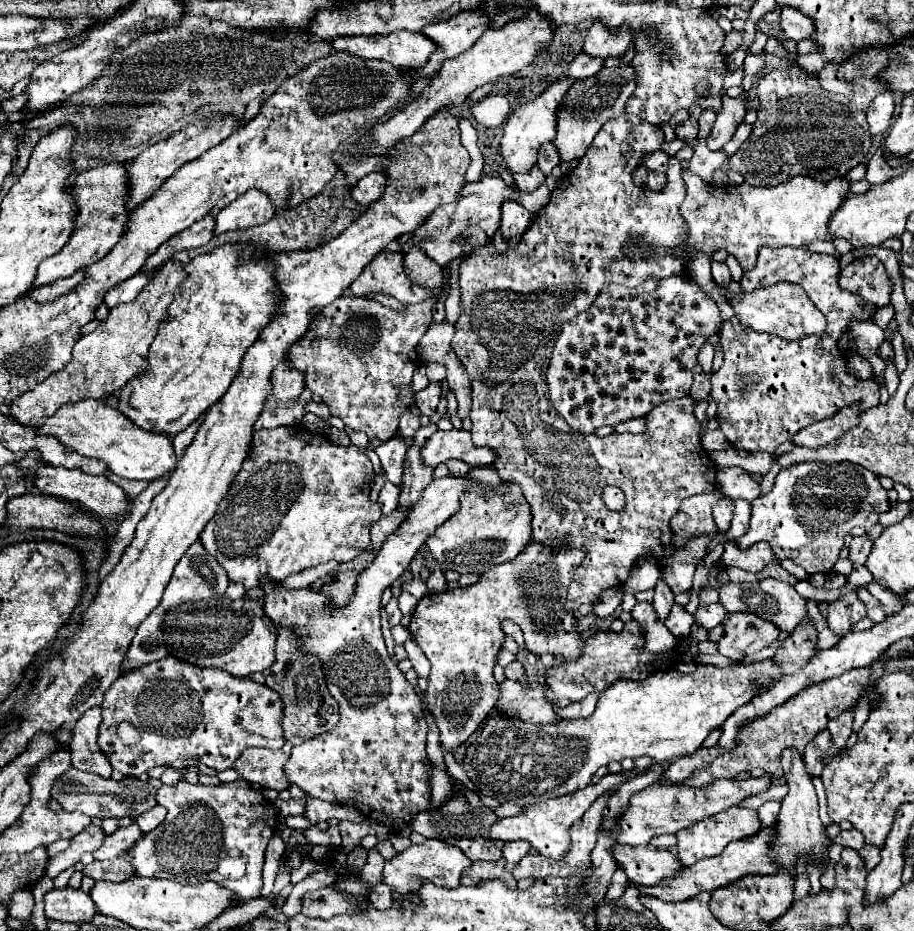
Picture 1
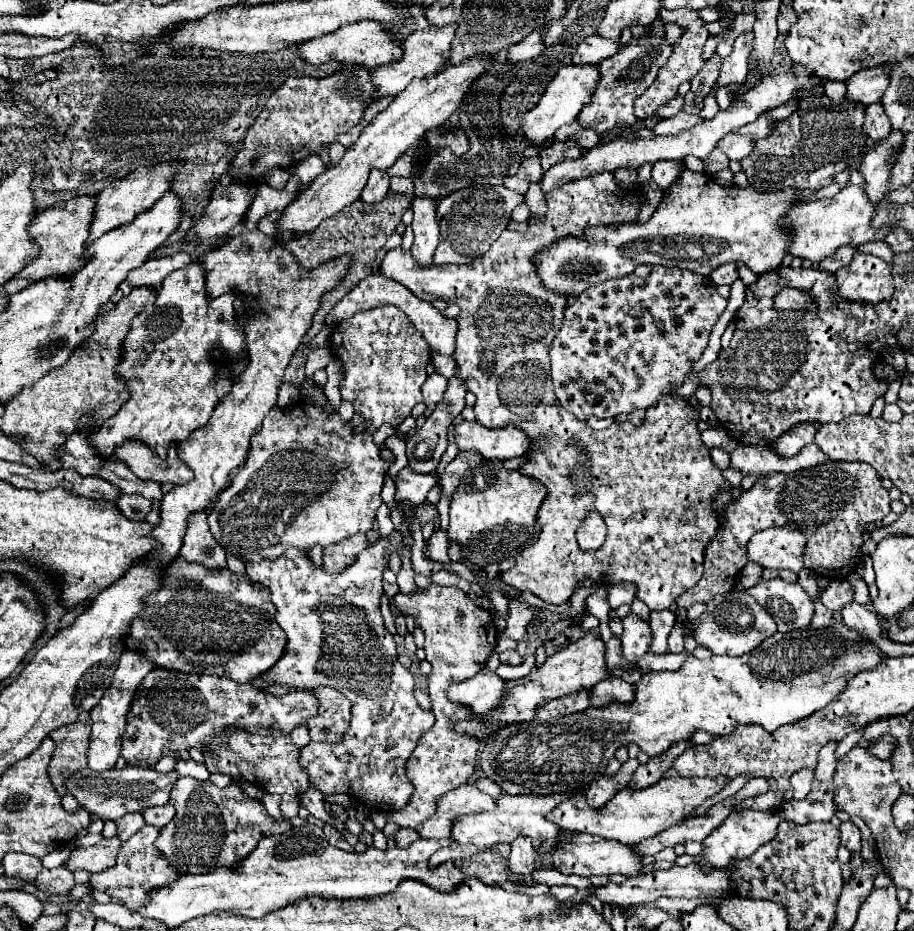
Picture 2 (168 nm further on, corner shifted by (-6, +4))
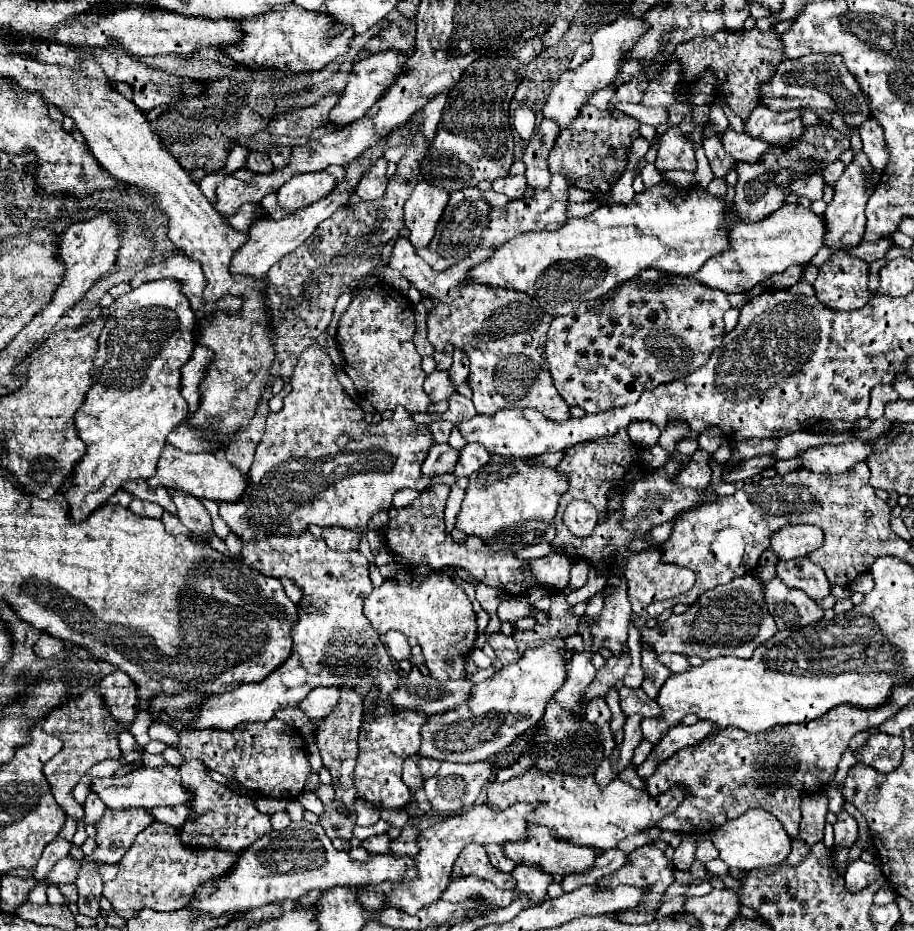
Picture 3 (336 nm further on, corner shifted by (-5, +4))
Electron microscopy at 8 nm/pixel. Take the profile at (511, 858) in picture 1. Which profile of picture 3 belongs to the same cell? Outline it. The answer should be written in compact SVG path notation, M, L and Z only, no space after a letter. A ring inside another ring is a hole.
M517 865L511 875L517 881L517 889L527 893L529 899L533 901L533 905L541 903L547 895L547 887L553 881L553 875L545 873L543 869L537 869L533 865Z

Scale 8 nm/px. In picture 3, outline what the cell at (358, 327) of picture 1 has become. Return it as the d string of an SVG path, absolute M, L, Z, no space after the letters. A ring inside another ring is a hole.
M383 281L357 291L349 309L341 317L337 345L345 357L343 369L355 383L359 397L367 399L379 415L387 409L395 411L397 405L405 407L409 413L427 411L431 405L423 391L425 373L421 369L421 355L415 349L413 335L415 317L411 301Z

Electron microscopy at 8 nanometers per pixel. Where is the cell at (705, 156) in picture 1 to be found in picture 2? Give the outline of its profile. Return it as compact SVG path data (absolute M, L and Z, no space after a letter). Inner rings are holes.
M728 133L720 143L718 147L728 155L728 159L744 159L752 153L754 149L754 139L748 139L744 135L738 135L738 133Z

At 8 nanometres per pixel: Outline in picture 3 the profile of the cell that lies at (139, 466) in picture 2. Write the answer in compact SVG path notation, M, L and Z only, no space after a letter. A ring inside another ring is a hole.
M167 445L157 463L157 473L149 477L147 483L157 487L177 487L199 499L205 497L213 501L237 501L247 487L247 477L243 477L233 465L229 465L225 457L217 457L213 453L181 453L181 449Z

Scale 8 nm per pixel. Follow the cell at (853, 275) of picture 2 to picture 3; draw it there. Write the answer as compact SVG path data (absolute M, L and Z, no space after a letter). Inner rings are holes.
M837 251L819 269L819 277L813 283L813 287L815 287L817 299L829 309L851 311L851 309L861 309L869 303L871 293L867 289L867 283L869 283L869 263L865 259L851 257L847 251Z

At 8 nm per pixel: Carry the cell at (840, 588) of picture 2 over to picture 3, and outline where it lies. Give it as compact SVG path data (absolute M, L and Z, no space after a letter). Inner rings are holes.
M807 557L793 561L777 561L777 577L793 589L805 591L811 599L825 599L831 595L831 583L827 581L823 569L811 563Z

